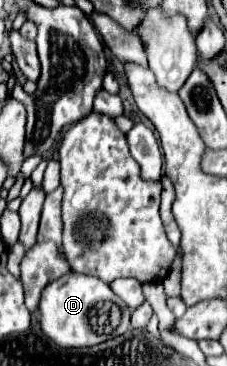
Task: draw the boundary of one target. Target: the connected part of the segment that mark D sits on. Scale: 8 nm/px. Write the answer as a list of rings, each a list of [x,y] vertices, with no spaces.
[[[70,272],[48,284],[40,296],[38,322],[40,330],[60,348],[86,348],[120,336],[130,326],[132,310],[96,276]]]

